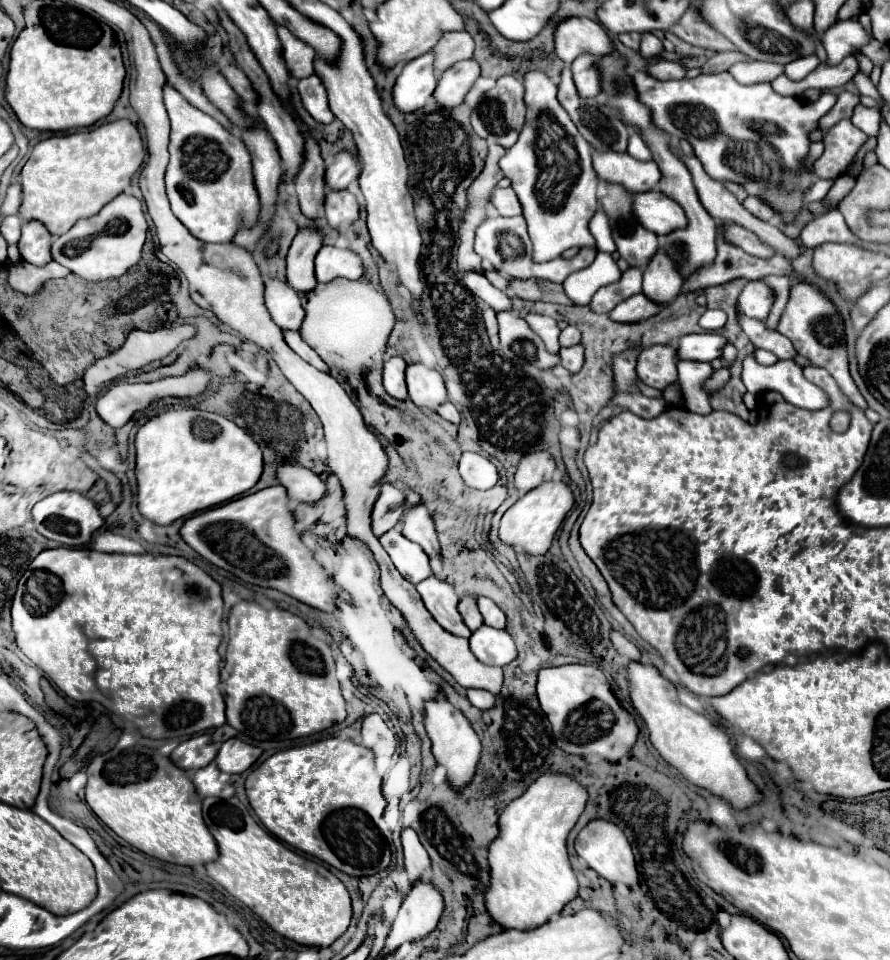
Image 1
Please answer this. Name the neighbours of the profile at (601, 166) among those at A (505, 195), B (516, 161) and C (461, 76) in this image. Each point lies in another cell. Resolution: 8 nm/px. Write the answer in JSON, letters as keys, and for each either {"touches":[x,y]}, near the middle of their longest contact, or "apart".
{"A":"apart","B":{"touches":[594,169]},"C":"apart"}

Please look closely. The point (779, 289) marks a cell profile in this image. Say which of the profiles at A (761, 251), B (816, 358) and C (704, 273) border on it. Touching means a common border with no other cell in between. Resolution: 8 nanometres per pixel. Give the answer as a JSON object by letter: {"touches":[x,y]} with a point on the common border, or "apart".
{"A":"apart","B":{"touches":[785,305]},"C":{"touches":[779,274]}}

